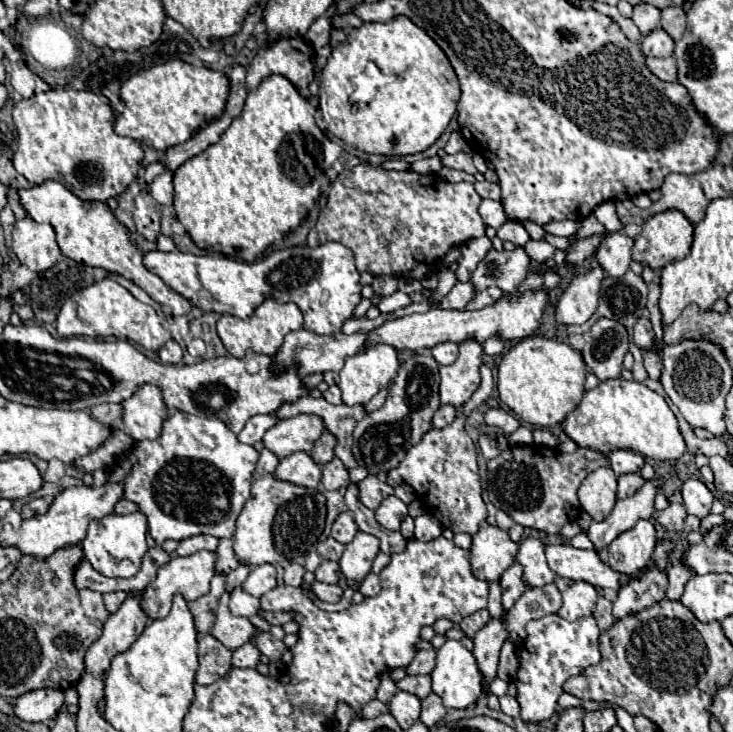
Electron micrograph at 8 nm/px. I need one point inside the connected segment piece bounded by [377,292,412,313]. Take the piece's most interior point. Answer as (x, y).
(397, 300)

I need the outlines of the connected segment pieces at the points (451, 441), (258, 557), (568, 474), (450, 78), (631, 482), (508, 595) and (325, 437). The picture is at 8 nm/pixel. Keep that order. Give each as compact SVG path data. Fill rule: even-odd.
M483 364L480 368L481 382L472 397L464 404L462 416L441 430L429 430L423 434L421 442L407 450L403 462L397 466L399 480L409 484L415 492L417 502L423 510L439 518L439 522L451 532L475 534L487 518L487 508L481 498L479 486L479 468L477 468L477 450L473 440L467 436L464 424L471 411L484 403L495 388L495 379L491 368Z
M269 474L253 480L251 496L237 518L237 532L233 536L233 550L239 562L247 562L247 566L283 564L285 560L291 562L305 556L315 546L327 514L321 492L277 480Z
M537 444L511 446L497 458L489 460L487 492L491 502L507 512L517 524L537 528L547 534L559 534L567 522L579 518L577 488L583 478L599 466L609 466L607 458L589 448L579 448L573 454L563 454L561 450L551 450Z
M397 16L387 24L363 24L347 34L345 42L333 50L321 74L319 90L319 102L323 102L323 112L327 112L327 130L361 152L385 156L405 156L427 150L445 132L455 114L459 96L461 90L455 70L443 50L425 30L405 16Z
M623 474L619 476L619 490L617 490L617 498L627 498L631 494L635 494L635 490L639 490L643 486L643 478L641 474Z
M513 564L499 578L499 584L501 584L501 590L503 590L503 594L501 594L503 610L509 610L517 602L517 598L527 590L521 576L523 576L523 568L519 564Z
M323 432L323 434L319 436L319 440L315 440L313 450L309 452L309 456L311 456L317 464L327 464L327 462L335 456L333 448L335 448L335 436L329 434L329 432Z

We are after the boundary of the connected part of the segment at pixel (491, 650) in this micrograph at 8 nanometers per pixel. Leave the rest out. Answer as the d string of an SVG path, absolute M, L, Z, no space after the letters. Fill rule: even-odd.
M503 618L499 620L489 620L483 630L479 630L473 638L473 656L477 660L479 672L483 674L483 694L489 696L489 684L493 682L497 674L497 660L499 660L499 650L503 642L507 640L507 628L503 626Z

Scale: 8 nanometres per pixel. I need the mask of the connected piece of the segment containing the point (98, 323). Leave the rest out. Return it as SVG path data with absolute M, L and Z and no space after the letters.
M109 278L95 282L67 298L67 302L61 306L57 314L55 328L61 338L115 336L123 340L133 340L147 350L159 350L171 338L163 316L159 316L149 304L139 302L129 290L125 290L121 284Z

